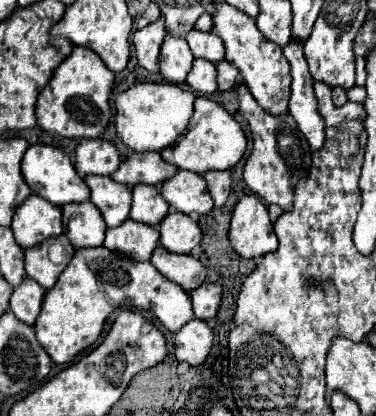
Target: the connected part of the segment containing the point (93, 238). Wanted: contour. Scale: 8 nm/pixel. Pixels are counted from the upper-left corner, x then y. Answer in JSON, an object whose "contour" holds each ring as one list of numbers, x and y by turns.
{"contour":[[90,201,62,205,62,223,74,249,98,247,104,241,106,223]]}

